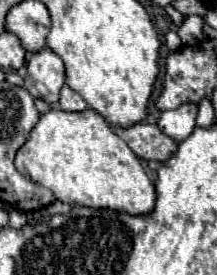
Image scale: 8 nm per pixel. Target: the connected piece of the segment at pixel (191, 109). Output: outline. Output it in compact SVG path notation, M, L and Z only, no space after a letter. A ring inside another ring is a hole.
M182 103L178 109L164 111L160 115L158 127L162 133L172 137L176 143L180 143L182 139L186 139L194 131L196 115L198 115L196 103Z

